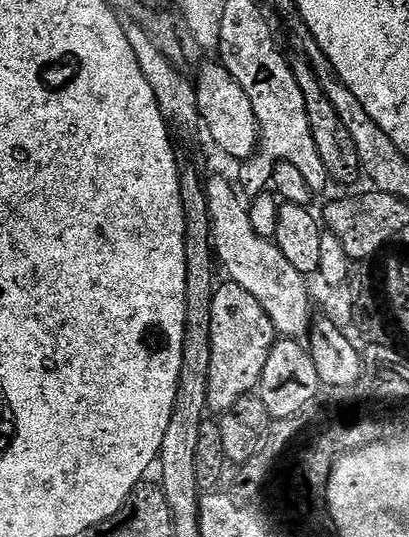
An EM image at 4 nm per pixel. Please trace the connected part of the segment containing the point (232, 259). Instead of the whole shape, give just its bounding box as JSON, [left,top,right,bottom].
[206,174,310,340]

